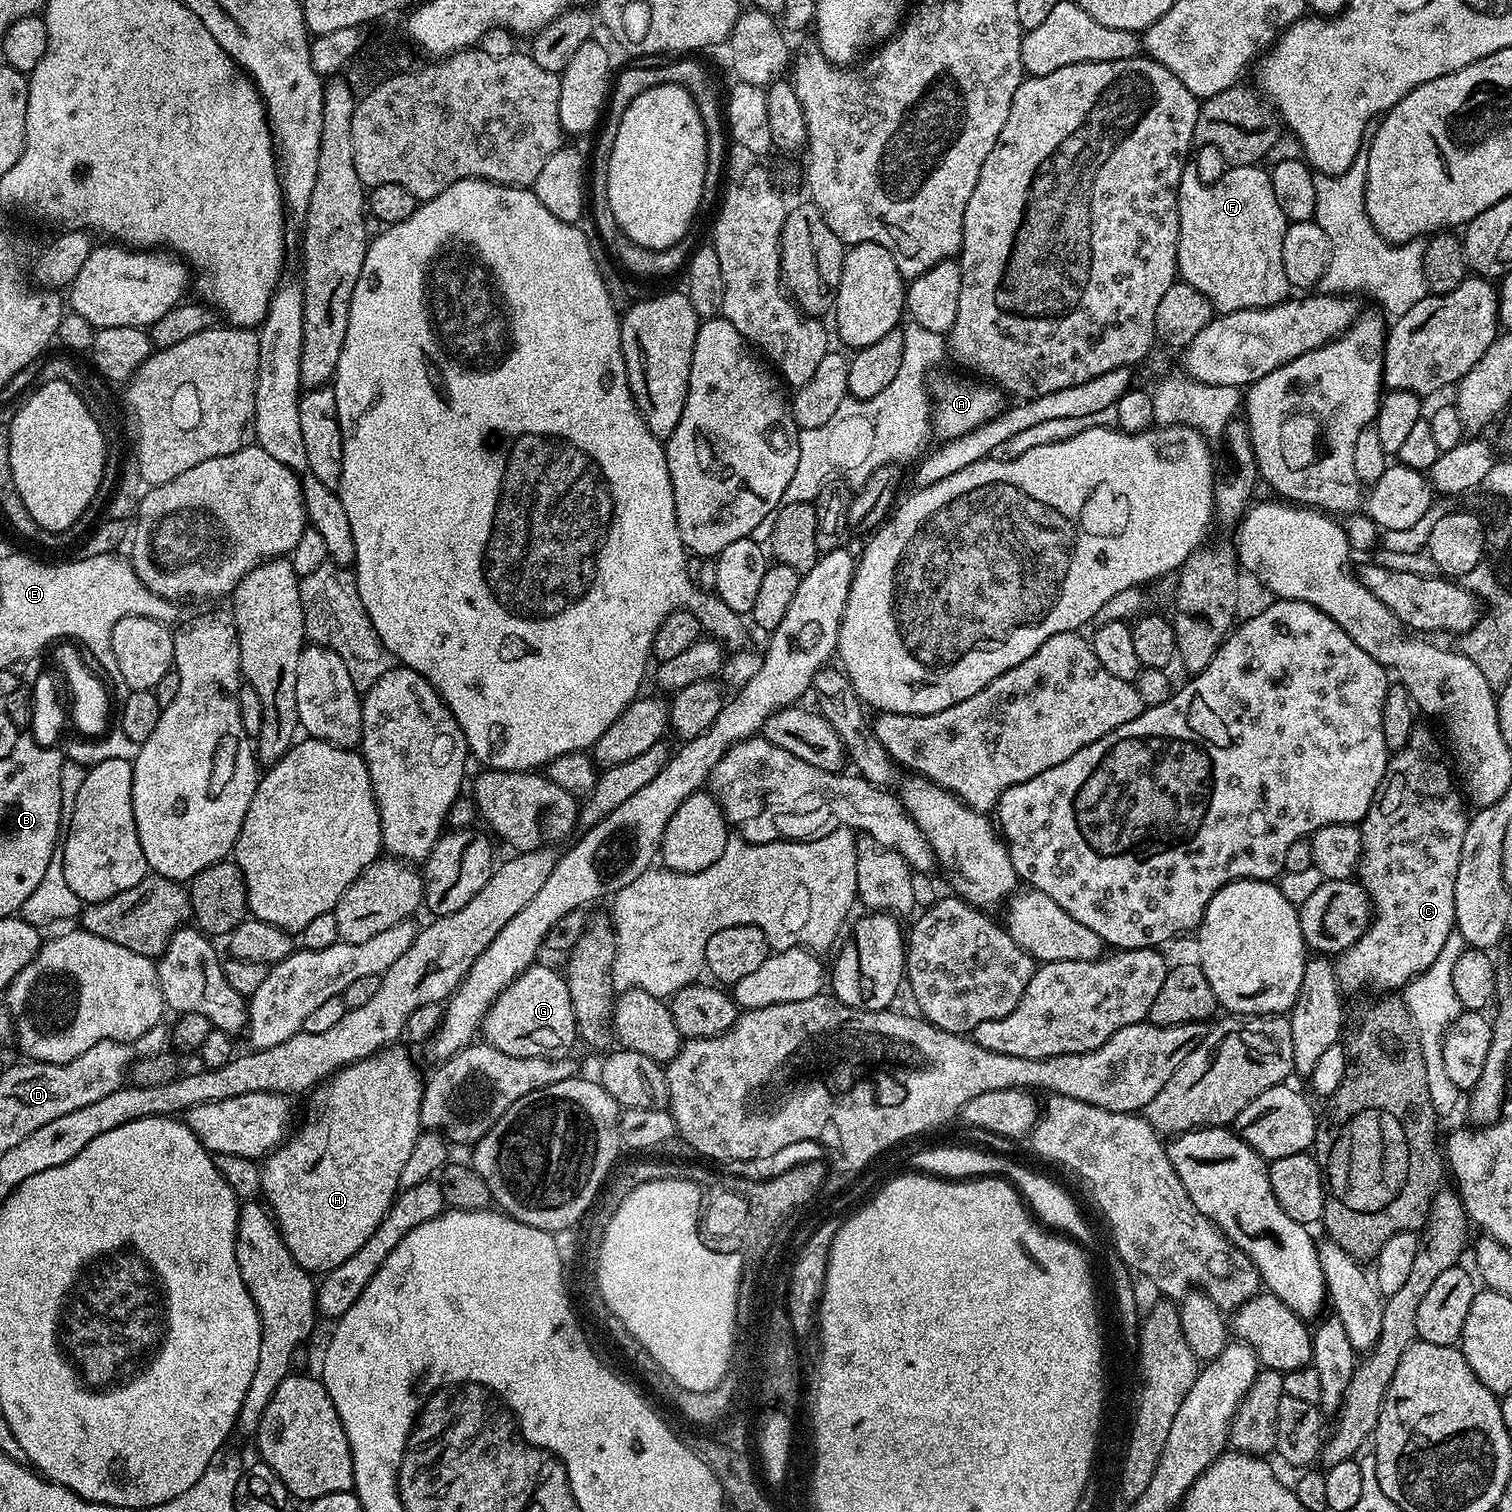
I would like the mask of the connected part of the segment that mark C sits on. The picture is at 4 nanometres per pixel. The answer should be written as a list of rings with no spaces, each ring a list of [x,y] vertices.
[[[1417,735],[1415,737],[1415,740],[1413,743],[1409,744],[1407,748],[1403,748],[1401,752],[1395,753],[1389,759],[1388,761],[1388,769],[1386,770],[1386,774],[1384,775],[1384,781],[1380,783],[1378,786],[1378,790],[1374,794],[1374,798],[1370,802],[1370,810],[1367,812],[1366,815],[1364,815],[1363,820],[1360,821],[1358,827],[1360,830],[1360,833],[1362,834],[1362,850],[1364,853],[1360,856],[1360,867],[1358,869],[1358,882],[1360,885],[1363,886],[1364,889],[1368,891],[1368,899],[1372,902],[1372,920],[1368,923],[1368,928],[1366,931],[1362,934],[1362,938],[1358,938],[1358,942],[1354,942],[1346,951],[1339,953],[1335,957],[1334,960],[1334,967],[1336,969],[1336,981],[1340,983],[1341,989],[1345,993],[1348,992],[1376,992],[1372,994],[1392,994],[1395,993],[1397,990],[1403,990],[1407,988],[1408,983],[1411,982],[1412,979],[1415,978],[1415,976],[1418,976],[1422,974],[1425,970],[1428,969],[1430,966],[1430,962],[1434,962],[1434,958],[1438,958],[1438,954],[1442,954],[1442,946],[1446,946],[1446,938],[1450,938],[1450,934],[1453,932],[1453,930],[1456,927],[1456,918],[1455,918],[1455,898],[1454,898],[1454,892],[1455,892],[1455,883],[1457,881],[1458,877],[1458,862],[1462,862],[1462,838],[1466,834],[1466,826],[1468,825],[1469,819],[1470,819],[1470,812],[1469,809],[1464,809],[1464,804],[1466,805],[1465,797],[1462,795],[1461,789],[1458,787],[1457,781],[1456,784],[1454,781],[1452,781],[1452,772],[1453,769],[1450,767],[1448,769],[1448,764],[1444,760],[1431,760],[1431,756],[1434,755],[1436,752],[1436,744],[1434,741],[1431,740],[1428,736],[1420,736]]]

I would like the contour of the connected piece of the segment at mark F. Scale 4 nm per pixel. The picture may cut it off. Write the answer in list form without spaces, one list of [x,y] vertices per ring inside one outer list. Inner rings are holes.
[[[1192,166],[1185,167],[1180,179],[1180,237],[1176,266],[1181,281],[1206,294],[1217,313],[1247,308],[1269,308],[1283,304],[1290,296],[1290,285],[1283,269],[1282,244],[1290,221],[1274,198],[1272,177],[1263,167],[1229,167],[1213,184],[1203,184]]]

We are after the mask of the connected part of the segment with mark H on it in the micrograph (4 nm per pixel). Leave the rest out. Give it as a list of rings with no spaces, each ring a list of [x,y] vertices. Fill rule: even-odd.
[[[389,1046],[383,1052],[329,1076],[311,1093],[312,1101],[308,1104],[304,1125],[300,1129],[297,1127],[263,1161],[260,1173],[263,1199],[294,1262],[307,1272],[323,1274],[342,1266],[346,1258],[354,1258],[354,1254],[362,1250],[366,1238],[378,1230],[392,1201],[401,1191],[402,1169],[422,1131],[420,1103],[426,1080],[412,1065],[411,1054],[400,1047]]]

